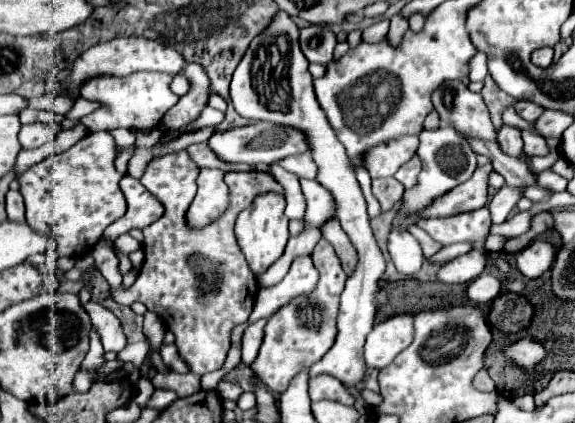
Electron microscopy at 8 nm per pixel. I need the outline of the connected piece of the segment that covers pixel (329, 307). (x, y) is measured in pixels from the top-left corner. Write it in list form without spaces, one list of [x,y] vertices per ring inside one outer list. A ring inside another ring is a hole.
[[[321,239],[313,253],[313,263],[319,271],[319,283],[317,289],[311,295],[303,295],[293,299],[289,305],[281,307],[271,319],[269,327],[265,329],[265,339],[259,349],[257,359],[249,365],[251,371],[273,391],[273,393],[283,393],[289,385],[289,381],[295,377],[295,373],[301,371],[305,365],[313,365],[319,361],[329,347],[335,343],[335,319],[337,319],[337,309],[339,309],[339,295],[345,287],[347,275],[341,269],[341,261],[335,255],[333,247]]]

